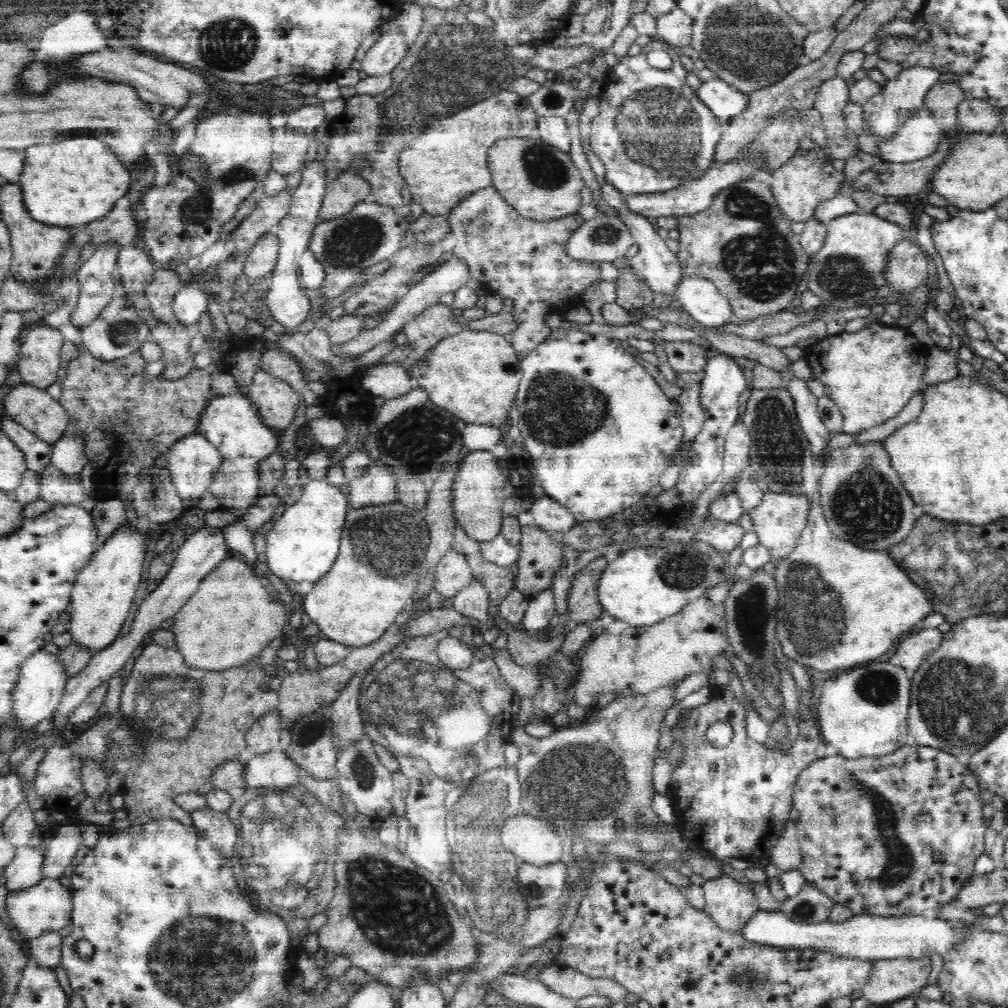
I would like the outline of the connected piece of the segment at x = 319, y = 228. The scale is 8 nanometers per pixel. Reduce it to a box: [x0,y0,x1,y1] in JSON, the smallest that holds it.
[309,199,408,300]

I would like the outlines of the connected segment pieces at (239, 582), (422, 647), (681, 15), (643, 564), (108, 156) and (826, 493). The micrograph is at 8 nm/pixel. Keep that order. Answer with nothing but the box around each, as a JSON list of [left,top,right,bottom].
[[171,558,288,671],[395,628,448,665],[654,8,693,48],[597,545,715,626],[20,136,130,226],[819,442,917,550]]

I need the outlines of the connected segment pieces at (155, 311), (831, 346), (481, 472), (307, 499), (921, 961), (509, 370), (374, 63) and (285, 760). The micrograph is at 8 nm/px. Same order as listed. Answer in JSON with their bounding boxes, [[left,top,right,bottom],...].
[[145,268,182,322],[804,322,930,434],[452,451,505,541],[266,480,350,597],[858,957,930,1007],[410,330,522,426],[361,28,408,76],[243,749,307,789]]

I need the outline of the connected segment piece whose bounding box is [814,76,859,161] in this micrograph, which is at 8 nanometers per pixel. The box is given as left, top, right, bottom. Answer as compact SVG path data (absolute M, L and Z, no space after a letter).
M834 76L821 84L814 104L814 109L822 115L822 124L829 146L827 153L845 161L859 150L858 136L854 136L845 125L843 110L848 102L849 87L844 78Z

